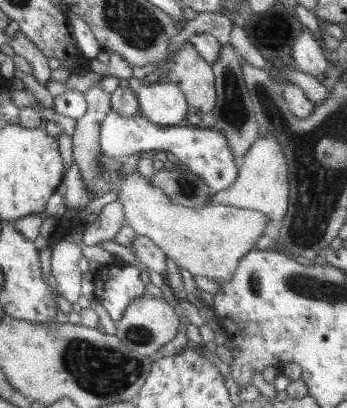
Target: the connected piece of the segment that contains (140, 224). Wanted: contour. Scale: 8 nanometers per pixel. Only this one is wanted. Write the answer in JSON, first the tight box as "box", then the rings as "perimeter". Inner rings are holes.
{"box":[112,169,268,282],"perimeter":[[[136,169],[124,180],[118,175],[112,179],[112,189],[117,187],[118,199],[123,204],[124,223],[132,227],[136,235],[144,235],[151,239],[157,247],[165,252],[178,266],[185,268],[192,275],[201,275],[215,281],[228,282],[234,274],[239,261],[255,249],[257,239],[264,235],[268,219],[261,212],[246,210],[230,205],[209,203],[203,207],[185,207],[170,201],[168,195],[155,187],[147,177],[143,177]]]}

